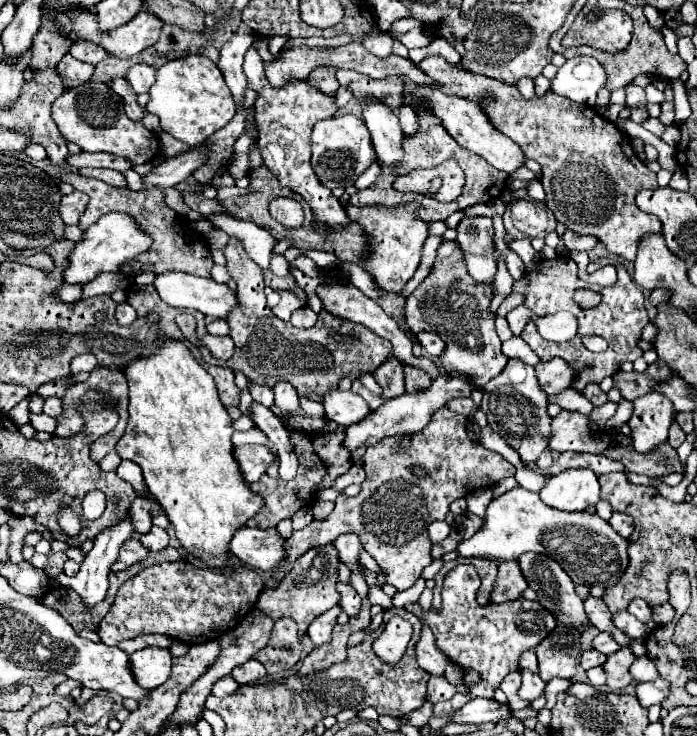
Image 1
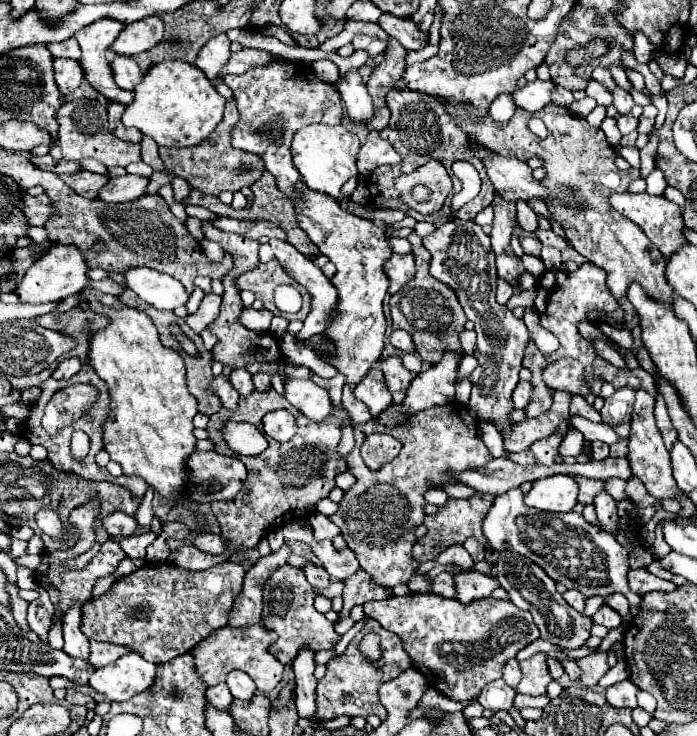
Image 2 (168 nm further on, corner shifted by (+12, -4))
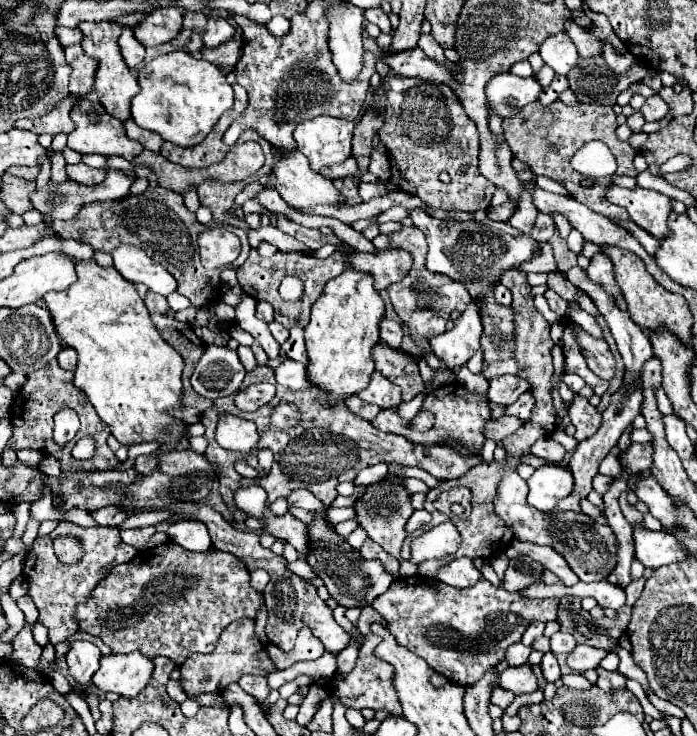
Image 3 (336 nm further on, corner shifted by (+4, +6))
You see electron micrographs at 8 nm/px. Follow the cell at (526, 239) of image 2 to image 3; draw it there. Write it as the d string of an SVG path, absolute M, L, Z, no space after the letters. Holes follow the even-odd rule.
M540 244L540 256L536 256L536 260L528 260L524 264L518 266L520 272L556 272L556 262L552 256L552 248L550 244Z

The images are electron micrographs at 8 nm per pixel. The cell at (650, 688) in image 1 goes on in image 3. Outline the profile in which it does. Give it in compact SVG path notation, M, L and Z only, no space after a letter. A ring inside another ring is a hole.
M596 668L598 670L598 680L596 680L596 686L604 692L610 692L610 690L616 690L616 688L624 688L626 686L626 676L622 676L620 672L608 672L604 668Z

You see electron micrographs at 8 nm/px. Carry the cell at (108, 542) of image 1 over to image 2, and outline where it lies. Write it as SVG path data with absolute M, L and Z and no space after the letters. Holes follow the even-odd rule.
M76 602L76 606L70 606L64 614L64 650L66 654L72 654L76 658L88 658L88 638L80 632L82 620L82 604Z

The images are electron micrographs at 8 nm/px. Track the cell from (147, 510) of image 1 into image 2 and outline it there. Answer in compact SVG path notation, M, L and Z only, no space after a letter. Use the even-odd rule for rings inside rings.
M114 512L104 520L104 528L108 530L108 534L112 538L128 538L136 534L138 522L134 516L126 514L126 512Z

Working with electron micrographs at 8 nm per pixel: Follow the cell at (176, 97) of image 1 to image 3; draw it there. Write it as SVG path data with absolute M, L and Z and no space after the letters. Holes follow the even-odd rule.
M172 52L150 60L140 68L138 84L140 94L132 98L134 122L178 146L200 144L220 116L234 104L232 86L226 82L218 66L186 52Z

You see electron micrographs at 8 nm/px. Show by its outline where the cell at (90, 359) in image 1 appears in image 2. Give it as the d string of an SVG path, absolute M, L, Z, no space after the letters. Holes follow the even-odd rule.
M68 358L68 360L64 360L64 362L58 364L58 368L54 370L52 378L54 378L54 380L70 380L74 374L78 374L80 366L82 366L82 364L80 364L78 358Z

